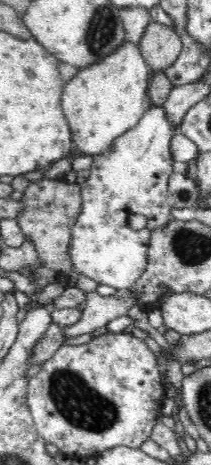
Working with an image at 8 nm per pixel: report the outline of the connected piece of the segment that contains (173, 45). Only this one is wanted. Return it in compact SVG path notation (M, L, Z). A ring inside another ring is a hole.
M152 21L138 47L150 71L156 74L175 61L182 51L182 42L173 28Z

